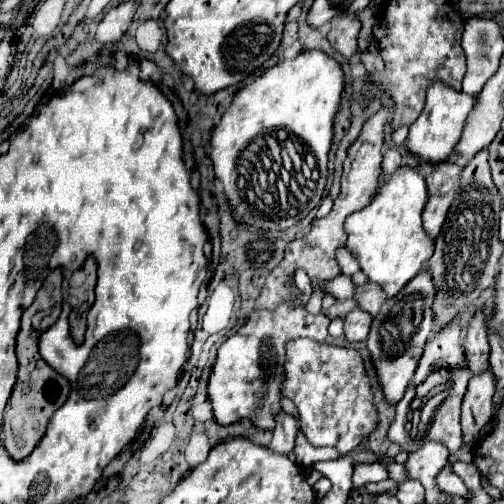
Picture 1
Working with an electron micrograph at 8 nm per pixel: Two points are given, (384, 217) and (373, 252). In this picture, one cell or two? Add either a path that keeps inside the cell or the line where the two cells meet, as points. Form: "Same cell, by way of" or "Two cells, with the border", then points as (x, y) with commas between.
Same cell, by way of (379, 235)

